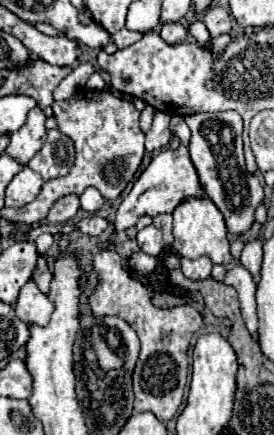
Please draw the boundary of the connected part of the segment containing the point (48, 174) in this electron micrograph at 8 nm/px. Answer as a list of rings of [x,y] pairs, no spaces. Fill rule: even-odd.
[[[58,128],[48,130],[48,140],[42,150],[28,162],[34,172],[40,172],[44,180],[66,176],[74,164],[74,142]]]

